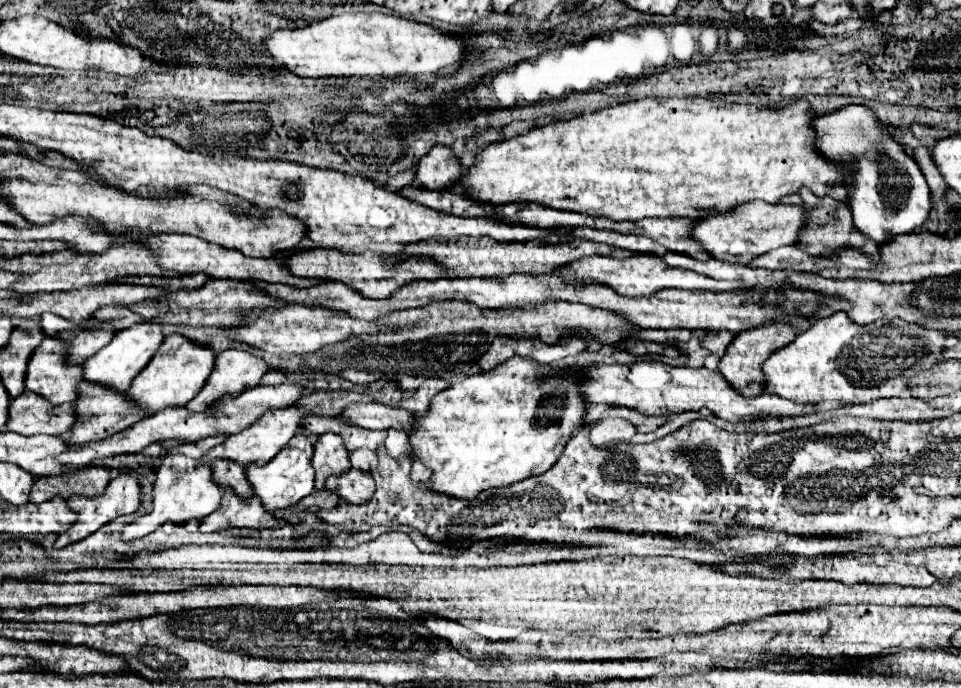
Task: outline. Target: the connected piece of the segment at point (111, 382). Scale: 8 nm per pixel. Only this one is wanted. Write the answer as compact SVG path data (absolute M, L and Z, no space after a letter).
M137 323L125 331L119 331L111 341L111 347L107 345L99 349L83 363L83 379L89 383L111 387L117 393L125 393L131 381L145 369L145 363L149 363L149 359L157 353L161 339L163 339L163 333L161 333L161 325L157 323Z

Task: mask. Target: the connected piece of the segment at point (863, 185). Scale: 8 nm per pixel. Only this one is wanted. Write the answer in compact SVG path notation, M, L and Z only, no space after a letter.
M849 105L817 117L813 127L821 155L827 155L831 163L843 167L841 175L845 175L845 183L849 183L853 223L861 233L871 237L877 245L885 245L895 235L911 233L927 221L933 209L929 185L919 165L909 159L909 155L903 155L905 151L889 139L889 133L871 109Z

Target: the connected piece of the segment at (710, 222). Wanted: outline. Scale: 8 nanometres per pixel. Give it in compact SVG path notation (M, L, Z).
M755 199L737 205L727 213L717 213L697 219L695 227L691 229L691 237L699 241L703 251L709 253L713 259L745 265L767 251L773 251L783 245L793 245L797 241L797 231L801 231L801 223L803 223L801 207L769 205Z

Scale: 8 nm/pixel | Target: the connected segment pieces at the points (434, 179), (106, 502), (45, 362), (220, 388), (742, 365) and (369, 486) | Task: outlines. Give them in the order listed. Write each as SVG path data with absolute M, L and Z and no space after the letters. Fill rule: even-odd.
M435 145L429 155L425 155L415 171L415 181L427 191L449 191L461 179L461 165L453 151L443 145Z
M121 473L119 477L115 477L109 485L107 485L107 491L103 495L99 495L97 499L85 499L85 497L79 497L79 495L73 495L73 499L67 499L67 505L71 511L77 513L77 523L73 523L73 527L69 527L69 531L65 531L63 535L57 537L57 541L53 543L55 549L63 549L71 543L77 543L85 537L89 537L91 533L95 533L101 525L117 519L119 515L129 515L129 513L135 513L141 505L141 487L139 483L135 481L133 475L129 473Z
M45 337L33 349L33 355L29 357L27 371L25 371L25 387L29 391L45 397L51 405L63 405L63 403L71 403L73 399L77 399L75 389L77 389L77 383L81 381L81 365L65 367L63 365L63 355L65 355L65 343L61 343L59 339Z
M229 349L215 357L215 367L205 387L189 403L189 411L203 413L209 411L223 395L237 397L249 387L257 387L261 377L267 373L265 361L253 357L251 353Z
M773 323L773 325L755 327L751 331L743 331L727 347L725 355L719 361L717 371L741 395L757 396L763 392L764 387L764 384L761 385L761 377L763 377L761 375L761 363L765 363L765 359L769 359L769 355L773 355L775 351L783 349L785 343L789 343L793 337L795 337L795 329L791 325L785 325L785 323Z
M357 469L347 471L345 475L333 475L325 481L325 489L339 495L341 501L351 505L365 505L371 501L375 493L375 481L371 473L363 473Z

